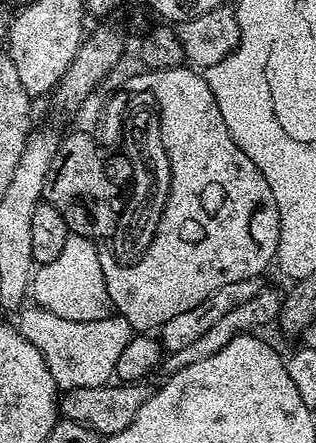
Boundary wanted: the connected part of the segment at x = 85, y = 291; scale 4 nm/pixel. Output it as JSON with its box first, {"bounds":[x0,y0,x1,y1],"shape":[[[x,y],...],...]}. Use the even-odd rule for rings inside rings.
{"bounds":[29,235,113,322],"shape":[[[68,235],[61,255],[53,262],[36,267],[29,292],[33,300],[35,296],[34,303],[38,307],[73,322],[94,322],[105,319],[113,312],[109,290],[105,286],[105,274],[101,270],[99,248],[96,241],[84,236]]]}

